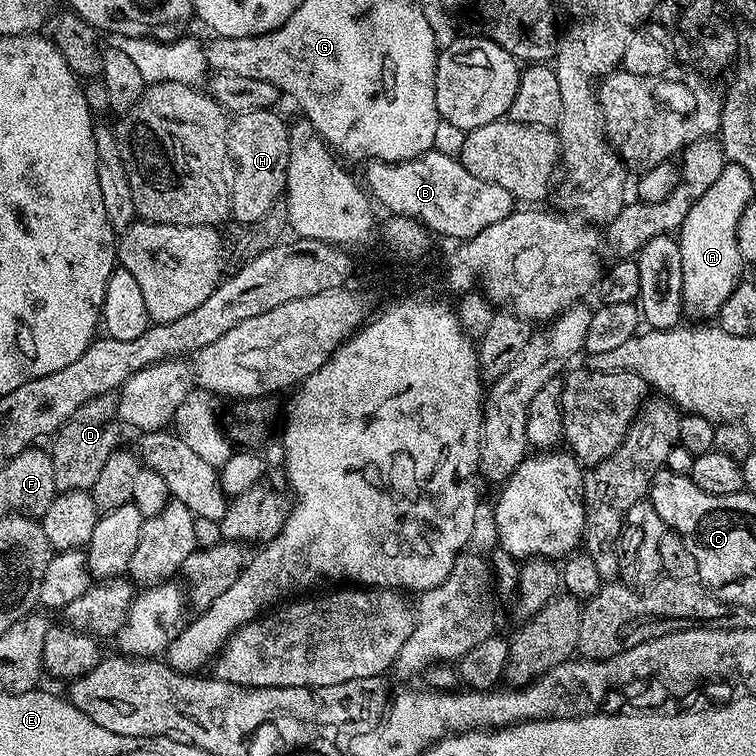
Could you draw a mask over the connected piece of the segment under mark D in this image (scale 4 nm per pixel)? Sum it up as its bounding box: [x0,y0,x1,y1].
[50,392,120,490]

